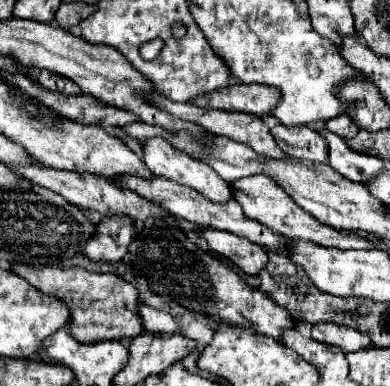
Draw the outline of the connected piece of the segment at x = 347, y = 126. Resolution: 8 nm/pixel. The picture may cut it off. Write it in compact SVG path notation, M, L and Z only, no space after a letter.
M338 115L334 119L328 119L326 121L326 129L332 131L332 133L336 133L336 135L340 135L342 139L352 139L358 133L356 123L348 115Z

